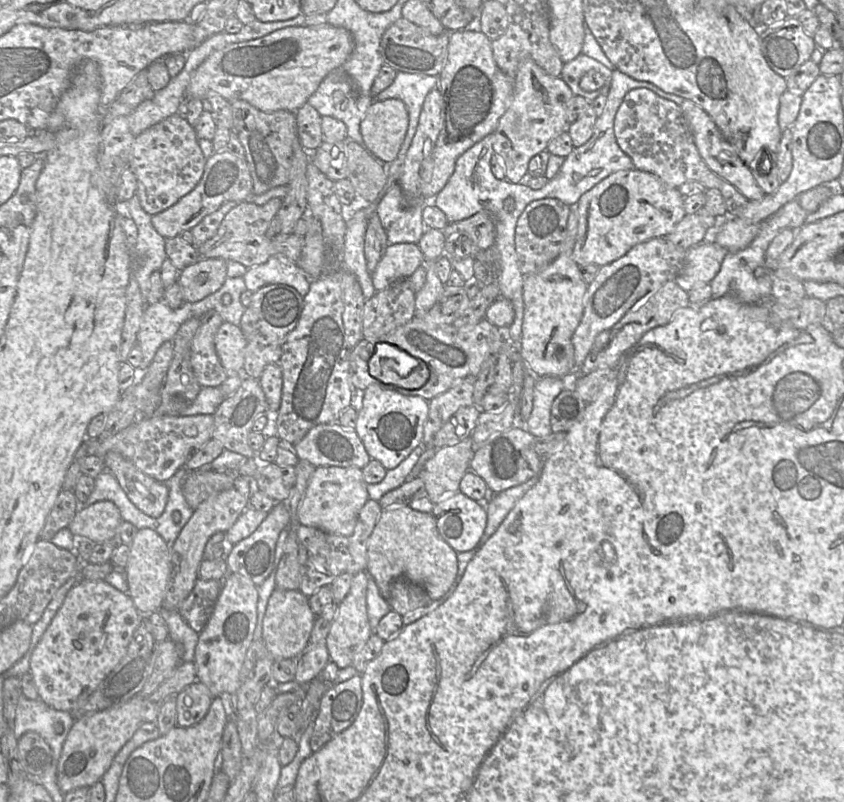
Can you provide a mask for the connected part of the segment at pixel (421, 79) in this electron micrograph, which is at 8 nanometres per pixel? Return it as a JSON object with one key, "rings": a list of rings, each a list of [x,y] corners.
{"rings":[[[398,71],[393,83],[374,97],[376,101],[400,99],[406,106],[409,124],[398,156],[405,156],[416,132],[423,102],[426,96],[436,88],[437,80],[436,76]]]}

